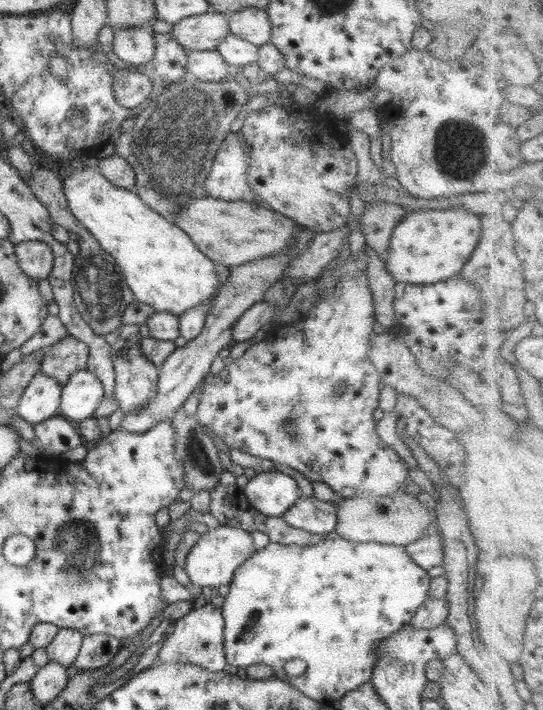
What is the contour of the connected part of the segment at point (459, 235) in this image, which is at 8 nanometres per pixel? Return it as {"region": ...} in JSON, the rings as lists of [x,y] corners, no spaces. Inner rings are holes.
{"region":[[[409,210],[394,227],[384,265],[397,283],[429,285],[456,277],[480,240],[482,220],[466,210]]]}

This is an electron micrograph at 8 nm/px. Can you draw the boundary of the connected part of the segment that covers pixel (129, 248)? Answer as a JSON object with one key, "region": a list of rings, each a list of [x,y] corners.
{"region":[[[86,166],[66,175],[63,186],[72,214],[116,260],[138,303],[149,304],[155,312],[178,316],[214,298],[219,284],[215,262],[202,254],[178,225],[152,210],[135,191],[114,186],[99,170]]]}

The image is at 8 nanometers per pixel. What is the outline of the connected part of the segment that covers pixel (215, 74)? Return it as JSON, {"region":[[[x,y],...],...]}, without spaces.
{"region":[[[187,50],[186,68],[189,76],[206,82],[228,80],[228,66],[217,51]]]}

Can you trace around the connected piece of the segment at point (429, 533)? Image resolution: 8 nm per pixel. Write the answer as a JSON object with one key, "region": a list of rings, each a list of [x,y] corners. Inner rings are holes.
{"region":[[[432,526],[424,532],[422,538],[406,545],[405,550],[410,558],[424,570],[430,570],[434,566],[442,566],[444,552],[442,552],[442,534],[436,526]]]}

